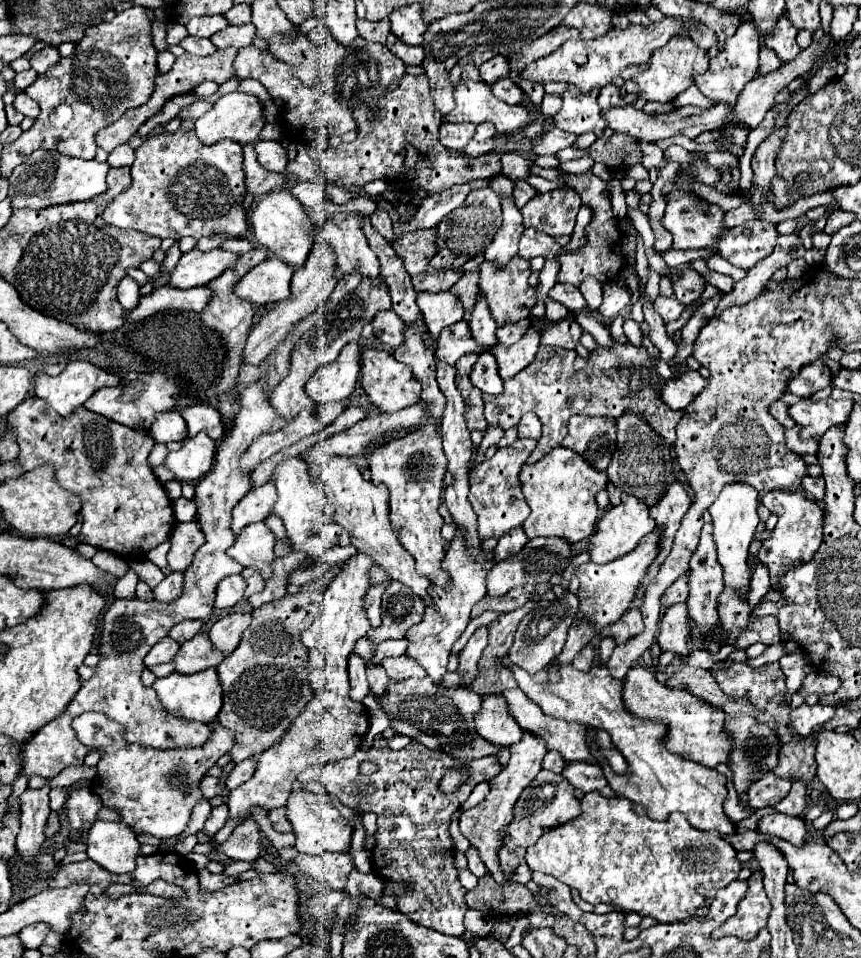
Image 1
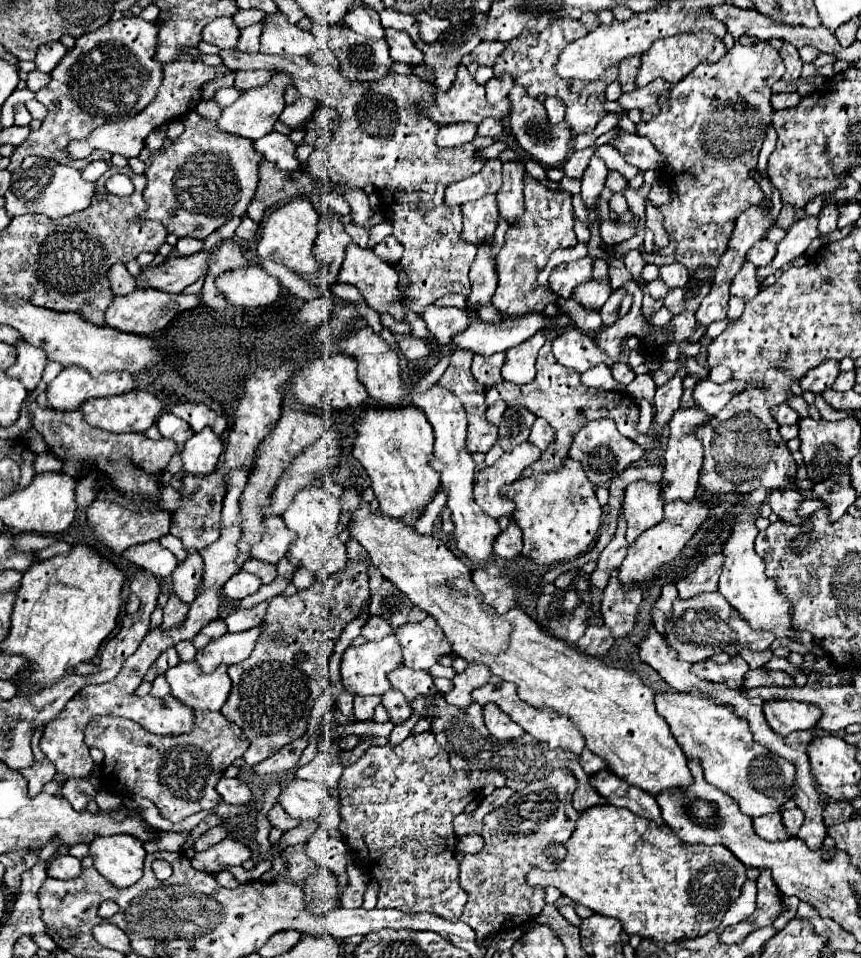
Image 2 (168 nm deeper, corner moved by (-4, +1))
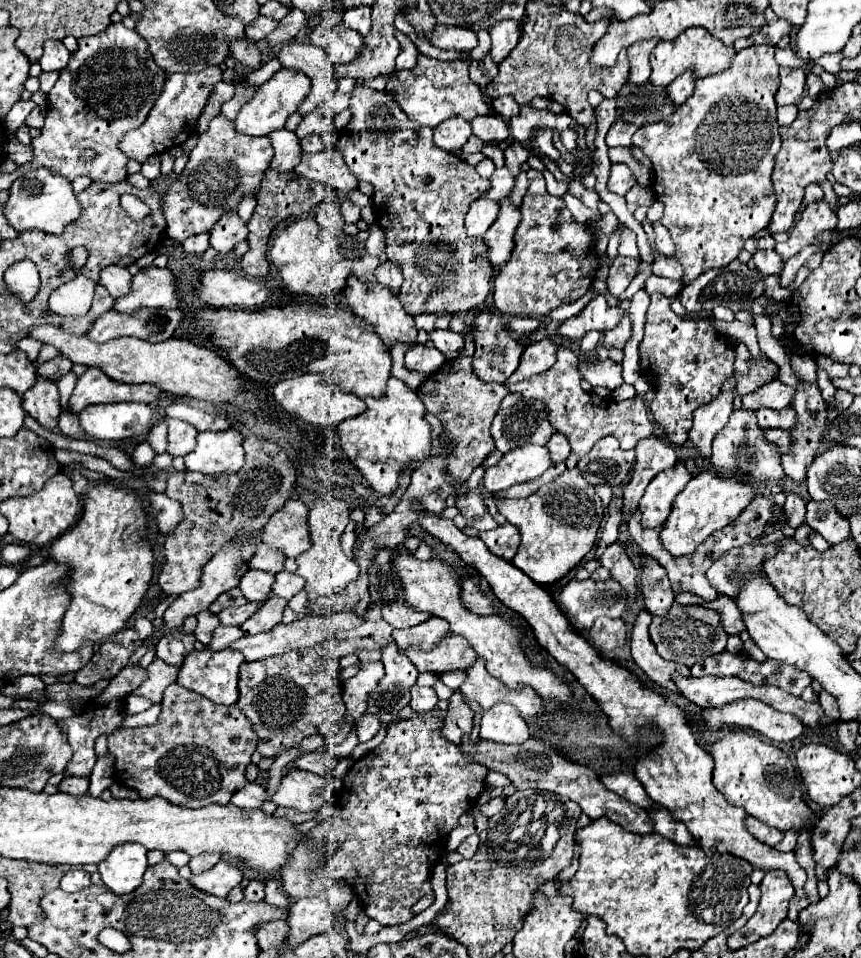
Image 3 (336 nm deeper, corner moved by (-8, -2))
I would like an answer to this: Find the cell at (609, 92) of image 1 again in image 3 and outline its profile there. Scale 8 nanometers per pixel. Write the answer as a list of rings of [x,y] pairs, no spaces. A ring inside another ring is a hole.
[[[683,73],[671,85],[667,85],[667,89],[665,89],[665,101],[681,105],[693,93],[693,83],[695,83],[695,77],[691,73]]]

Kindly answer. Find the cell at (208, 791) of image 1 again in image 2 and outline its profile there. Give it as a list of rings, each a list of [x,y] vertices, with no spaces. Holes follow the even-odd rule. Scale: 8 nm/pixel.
[[[221,778],[217,784],[217,792],[223,796],[223,802],[227,804],[247,804],[251,800],[249,786],[239,778]]]

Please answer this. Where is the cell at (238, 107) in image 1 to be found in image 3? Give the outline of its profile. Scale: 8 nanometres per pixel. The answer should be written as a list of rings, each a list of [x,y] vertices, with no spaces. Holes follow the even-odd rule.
[[[279,69],[269,81],[265,81],[263,85],[257,87],[255,95],[251,101],[247,101],[241,111],[237,113],[235,117],[235,129],[243,135],[257,135],[257,137],[263,137],[263,135],[269,135],[271,131],[277,131],[277,129],[283,129],[285,127],[285,121],[291,113],[295,113],[297,105],[303,101],[303,97],[309,93],[309,77],[301,71],[295,71],[295,69]]]

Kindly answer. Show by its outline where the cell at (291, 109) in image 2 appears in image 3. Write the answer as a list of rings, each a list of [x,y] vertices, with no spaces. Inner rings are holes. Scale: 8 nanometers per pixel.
[[[289,41],[279,49],[277,59],[281,61],[283,67],[299,69],[311,79],[311,93],[297,107],[299,115],[311,113],[317,105],[321,105],[325,99],[329,99],[335,93],[337,81],[333,79],[331,65],[327,63],[325,51],[321,47],[311,43]]]

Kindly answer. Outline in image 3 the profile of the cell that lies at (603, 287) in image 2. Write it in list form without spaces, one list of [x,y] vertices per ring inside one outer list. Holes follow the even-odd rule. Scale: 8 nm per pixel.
[[[617,255],[607,278],[608,291],[615,297],[619,297],[635,276],[639,273],[640,261],[633,261],[629,257]]]

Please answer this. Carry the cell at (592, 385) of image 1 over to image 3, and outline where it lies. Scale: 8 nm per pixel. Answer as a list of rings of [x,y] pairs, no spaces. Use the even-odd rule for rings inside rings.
[[[559,347],[557,351],[557,361],[551,369],[547,369],[545,373],[541,375],[535,375],[523,383],[517,383],[511,387],[511,391],[519,391],[525,399],[539,399],[543,403],[543,409],[547,413],[547,421],[551,421],[551,425],[567,435],[569,439],[569,445],[571,445],[571,455],[567,457],[567,461],[563,463],[557,463],[557,465],[551,465],[541,477],[533,479],[533,481],[527,481],[527,483],[521,483],[521,485],[513,485],[505,491],[499,491],[497,497],[515,497],[515,499],[521,499],[521,497],[529,497],[531,493],[535,493],[543,483],[549,483],[553,481],[557,475],[561,475],[563,471],[571,469],[577,465],[577,461],[589,453],[591,445],[595,441],[599,441],[601,437],[605,435],[615,435],[619,441],[623,441],[623,449],[633,449],[637,445],[639,439],[643,437],[649,437],[653,433],[653,421],[649,417],[649,411],[645,409],[645,403],[639,395],[635,395],[633,399],[627,399],[627,401],[615,401],[615,399],[605,399],[605,397],[599,397],[597,393],[587,393],[581,389],[581,377],[579,377],[579,371],[577,371],[577,355],[565,347]]]

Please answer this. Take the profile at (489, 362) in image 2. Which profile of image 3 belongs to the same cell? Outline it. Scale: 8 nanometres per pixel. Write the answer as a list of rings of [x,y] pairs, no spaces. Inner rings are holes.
[[[481,313],[473,321],[473,371],[481,381],[505,383],[519,365],[523,345],[505,331],[505,321],[491,313]]]

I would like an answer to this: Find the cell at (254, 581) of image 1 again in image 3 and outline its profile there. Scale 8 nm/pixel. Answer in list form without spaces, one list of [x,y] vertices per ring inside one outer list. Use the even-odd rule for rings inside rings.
[[[259,545],[259,553],[255,553],[255,557],[251,559],[251,565],[249,569],[261,569],[261,571],[267,571],[267,573],[281,573],[283,571],[283,553],[275,553],[275,549],[271,549],[269,545]]]

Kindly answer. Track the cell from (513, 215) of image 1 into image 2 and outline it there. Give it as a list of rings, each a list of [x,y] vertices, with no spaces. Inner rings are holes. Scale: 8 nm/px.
[[[521,158],[503,164],[503,186],[497,192],[497,202],[501,216],[505,216],[509,224],[523,214],[523,176],[525,168]]]

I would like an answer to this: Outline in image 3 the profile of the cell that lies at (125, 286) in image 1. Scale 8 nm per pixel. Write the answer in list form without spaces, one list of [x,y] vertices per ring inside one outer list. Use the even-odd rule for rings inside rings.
[[[109,265],[101,271],[99,283],[111,293],[111,297],[119,299],[119,297],[125,297],[131,289],[131,273],[125,267]]]

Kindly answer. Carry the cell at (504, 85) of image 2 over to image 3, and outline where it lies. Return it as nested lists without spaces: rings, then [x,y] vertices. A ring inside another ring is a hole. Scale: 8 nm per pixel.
[[[505,95],[505,97],[497,97],[491,101],[493,109],[503,115],[503,117],[515,117],[515,113],[519,113],[519,105],[515,103],[513,95]]]

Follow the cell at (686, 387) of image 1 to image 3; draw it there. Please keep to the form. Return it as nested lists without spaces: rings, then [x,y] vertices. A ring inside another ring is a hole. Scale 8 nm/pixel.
[[[779,379],[755,389],[753,393],[743,397],[743,407],[747,409],[761,409],[761,407],[771,407],[771,409],[783,409],[789,407],[793,401],[795,389],[789,385],[783,385]]]

